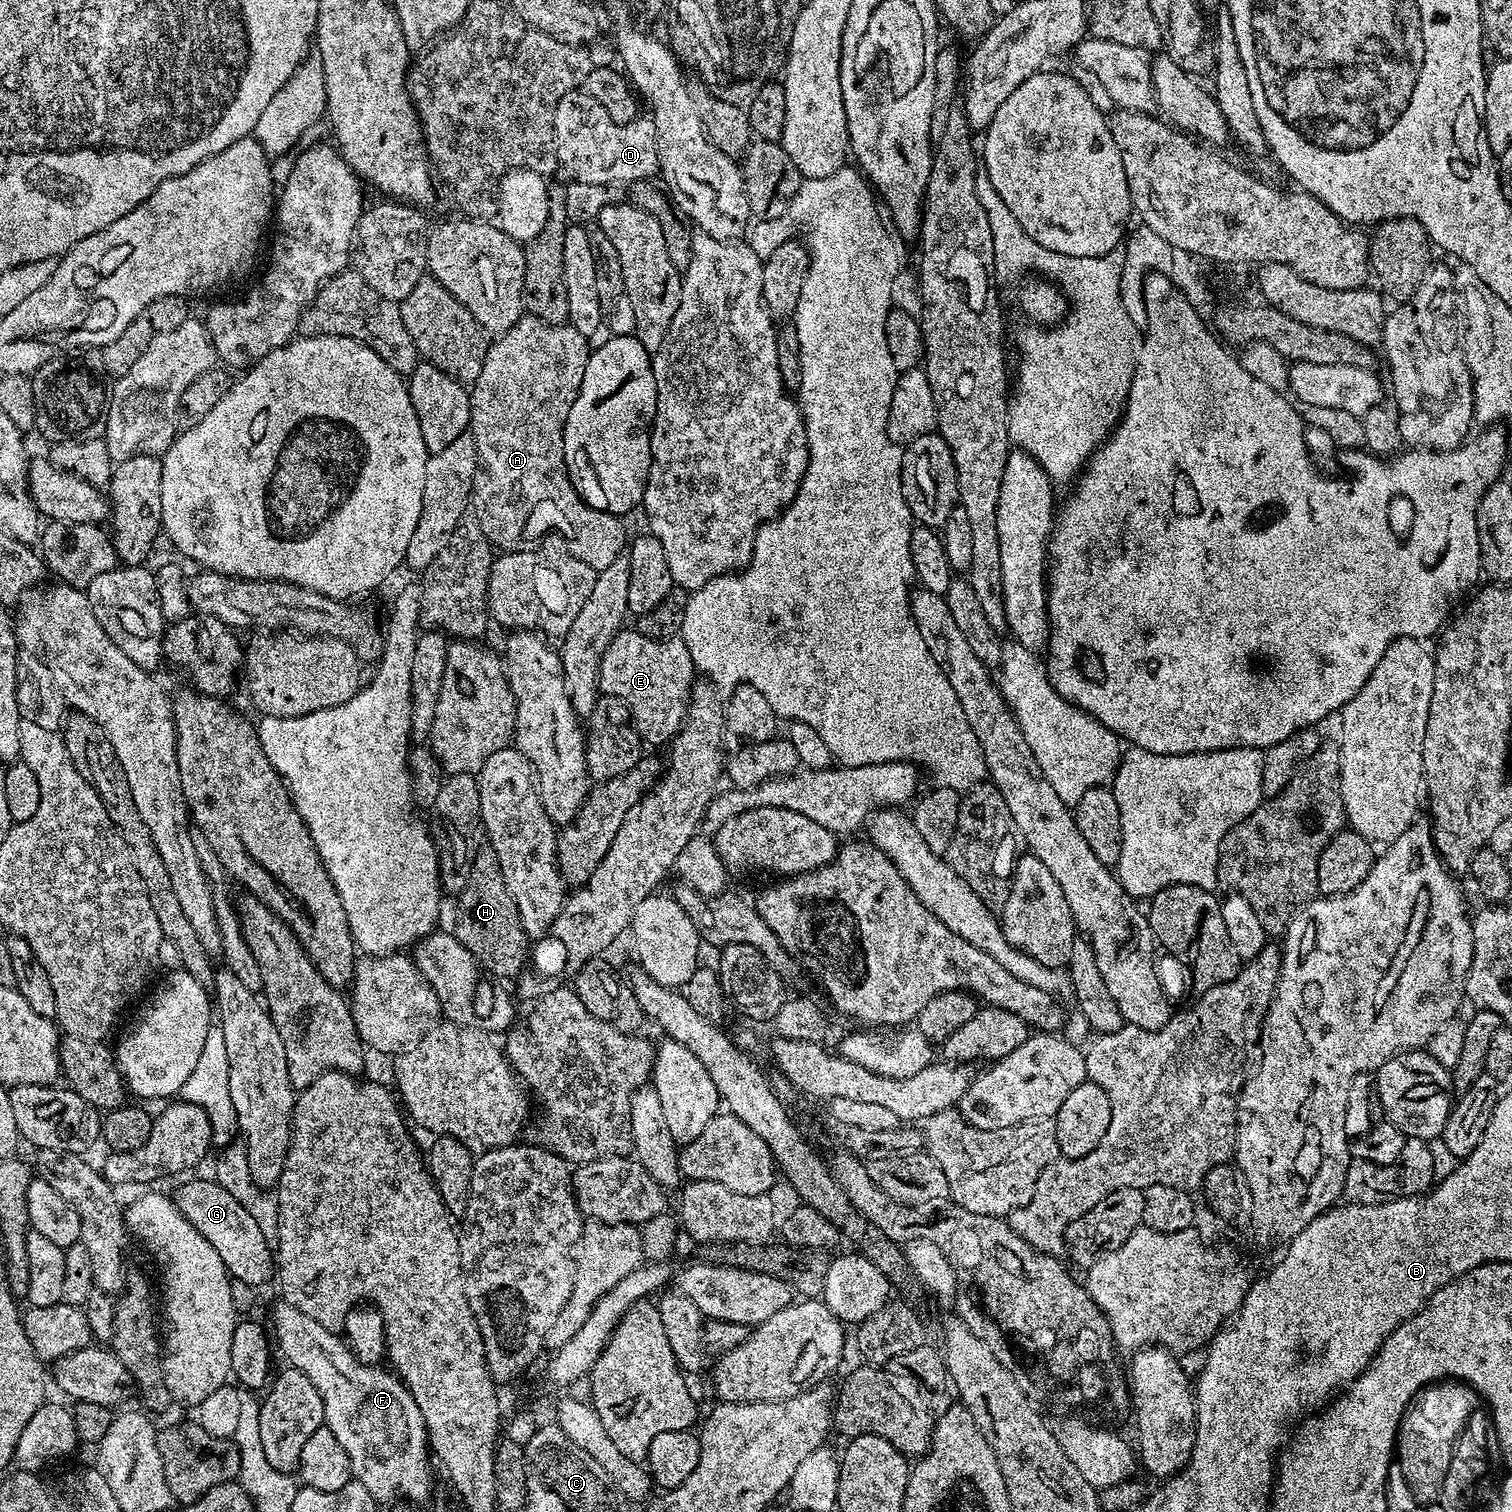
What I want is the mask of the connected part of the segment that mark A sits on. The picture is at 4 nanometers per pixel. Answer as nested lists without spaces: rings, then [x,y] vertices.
[[[527,314],[489,343],[488,353],[482,362],[482,374],[478,374],[470,388],[470,435],[476,447],[476,473],[470,508],[493,549],[501,553],[526,552],[530,545],[539,545],[536,543],[540,536],[553,532],[564,539],[563,547],[568,553],[574,558],[582,558],[586,566],[595,568],[599,573],[625,551],[630,535],[624,529],[625,521],[621,517],[582,499],[564,465],[566,418],[570,414],[570,406],[574,406],[574,398],[578,398],[589,355],[589,337],[578,334],[571,324],[546,324]]]

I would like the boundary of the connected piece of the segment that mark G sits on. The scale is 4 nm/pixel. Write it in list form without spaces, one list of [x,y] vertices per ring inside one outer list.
[[[192,1180],[174,1194],[176,1207],[188,1222],[218,1252],[229,1275],[248,1286],[260,1288],[275,1273],[275,1257],[266,1244],[258,1223],[248,1210],[215,1180]]]

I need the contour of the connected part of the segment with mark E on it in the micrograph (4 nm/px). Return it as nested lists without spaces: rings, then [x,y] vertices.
[[[621,630],[601,656],[597,672],[599,691],[605,696],[622,698],[632,712],[635,727],[652,744],[667,745],[684,725],[688,699],[698,673],[692,664],[690,650],[683,640],[651,640],[635,630]]]

